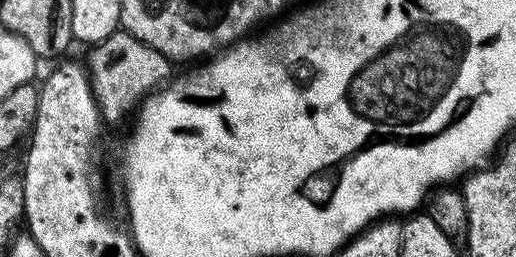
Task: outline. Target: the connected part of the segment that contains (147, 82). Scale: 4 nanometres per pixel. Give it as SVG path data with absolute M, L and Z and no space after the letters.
M118 28L106 40L95 43L91 47L86 61L92 94L100 103L105 119L116 122L127 110L135 111L138 103L145 96L163 87L173 77L174 66L162 52L150 48L142 40L138 40L126 28Z

